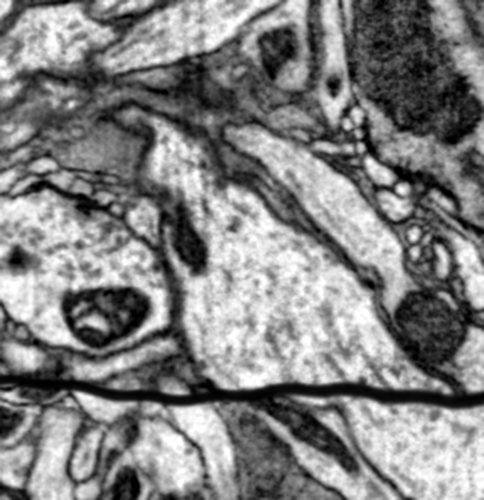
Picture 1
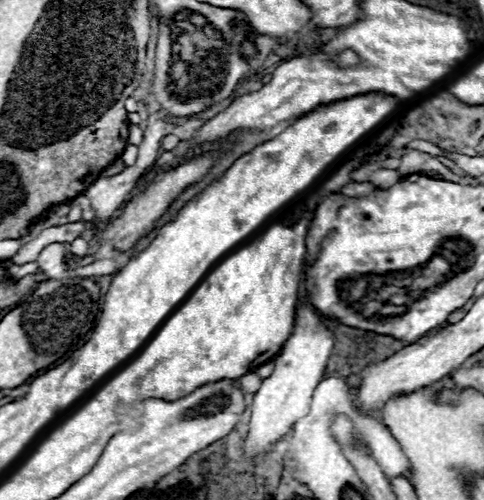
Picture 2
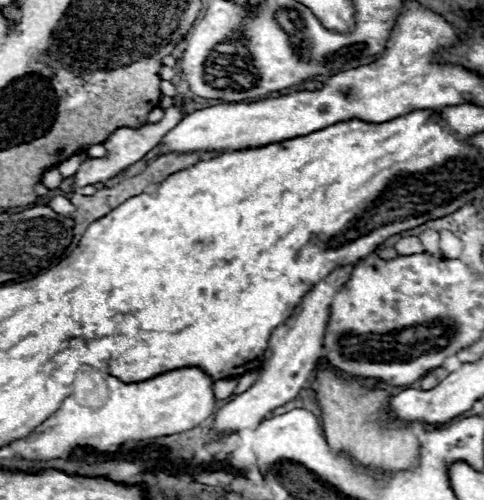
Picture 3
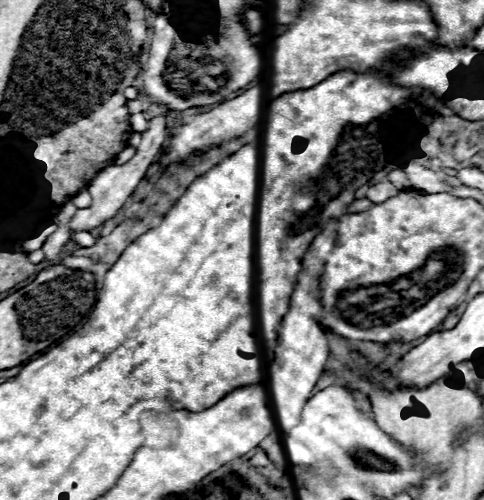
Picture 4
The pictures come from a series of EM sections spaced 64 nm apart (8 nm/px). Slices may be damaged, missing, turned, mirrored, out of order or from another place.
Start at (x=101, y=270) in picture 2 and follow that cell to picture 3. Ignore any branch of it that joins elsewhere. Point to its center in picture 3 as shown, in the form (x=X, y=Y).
(x=59, y=205)

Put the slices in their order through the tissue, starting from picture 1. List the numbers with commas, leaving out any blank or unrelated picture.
1, 2, 4, 3

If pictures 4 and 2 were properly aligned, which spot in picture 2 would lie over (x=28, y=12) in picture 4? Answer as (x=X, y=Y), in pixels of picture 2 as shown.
(x=26, y=17)

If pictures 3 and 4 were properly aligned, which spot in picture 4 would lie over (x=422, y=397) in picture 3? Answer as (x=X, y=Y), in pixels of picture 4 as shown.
(x=449, y=335)

